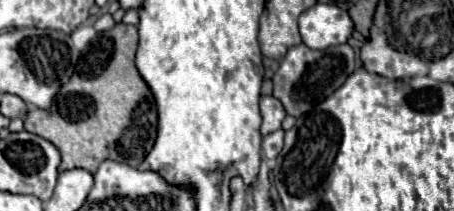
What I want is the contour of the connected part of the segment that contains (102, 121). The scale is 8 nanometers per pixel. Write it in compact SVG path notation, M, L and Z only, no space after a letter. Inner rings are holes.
M119 23L113 29L97 33L83 49L71 79L59 89L51 111L33 107L33 111L27 113L25 129L51 141L61 151L63 165L59 171L81 167L95 173L105 159L137 167L151 151L157 133L157 109L149 85L139 77L135 67L135 53L135 25ZM63 93L67 93L67 109L63 109Z

